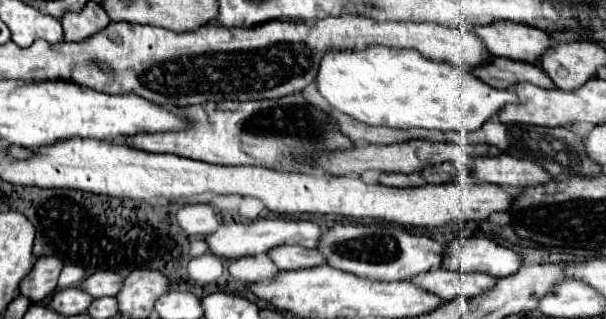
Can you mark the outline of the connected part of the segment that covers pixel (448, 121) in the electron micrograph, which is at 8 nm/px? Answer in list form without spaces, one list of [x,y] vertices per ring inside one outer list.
[[[366,48],[362,52],[328,52],[320,62],[318,92],[332,108],[368,126],[426,128],[474,132],[506,104],[518,104],[512,90],[496,90],[472,76],[470,68],[424,58],[416,50]]]

